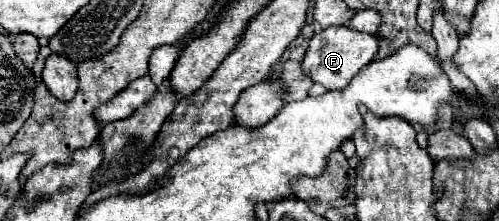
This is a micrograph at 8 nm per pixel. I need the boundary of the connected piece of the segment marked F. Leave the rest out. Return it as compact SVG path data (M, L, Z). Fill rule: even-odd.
M330 26L324 28L320 34L314 34L310 38L308 52L302 60L302 72L312 78L312 82L322 84L326 90L338 90L344 88L362 66L374 60L374 54L378 52L378 42L372 34L350 30L348 26Z

